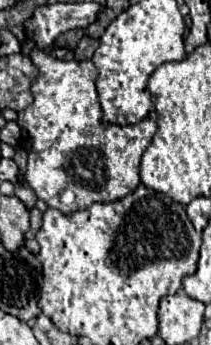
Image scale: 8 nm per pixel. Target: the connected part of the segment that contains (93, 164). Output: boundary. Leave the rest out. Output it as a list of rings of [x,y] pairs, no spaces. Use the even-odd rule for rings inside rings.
[[[25,37],[21,51],[31,57],[39,69],[39,79],[33,83],[33,105],[19,113],[19,127],[23,131],[29,153],[25,181],[51,209],[63,215],[73,215],[93,203],[119,201],[137,189],[141,155],[151,143],[157,123],[149,117],[135,125],[109,125],[101,121],[101,107],[97,99],[95,79],[99,75],[91,61],[59,61]],[[71,189],[75,193],[73,205],[59,201],[61,193]]]

